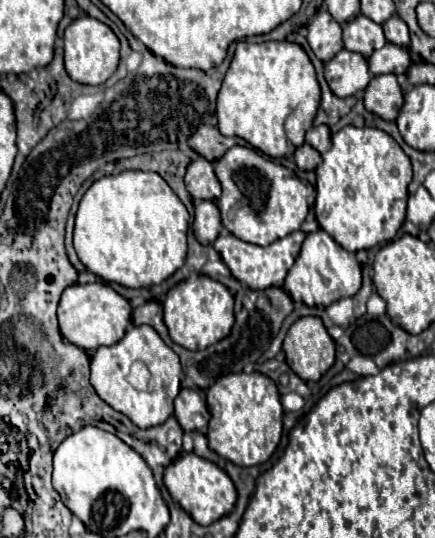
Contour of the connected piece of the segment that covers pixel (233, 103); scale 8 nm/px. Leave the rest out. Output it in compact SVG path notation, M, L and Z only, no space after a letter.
M288 41L238 43L234 59L218 93L216 117L222 135L240 137L248 141L254 149L260 149L270 157L290 157L294 155L296 147L304 143L304 135L312 127L318 107L320 107L320 85L316 81L316 71L300 45Z

